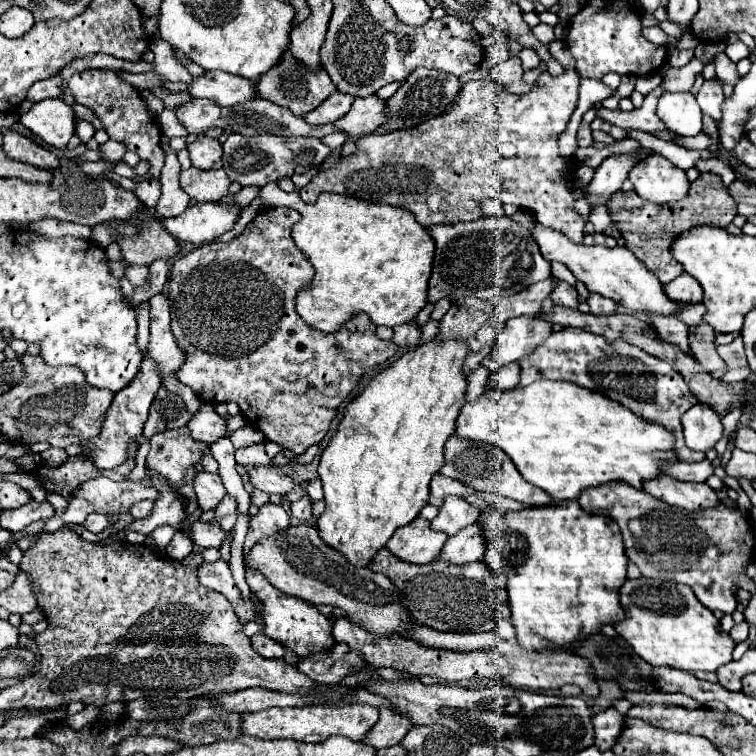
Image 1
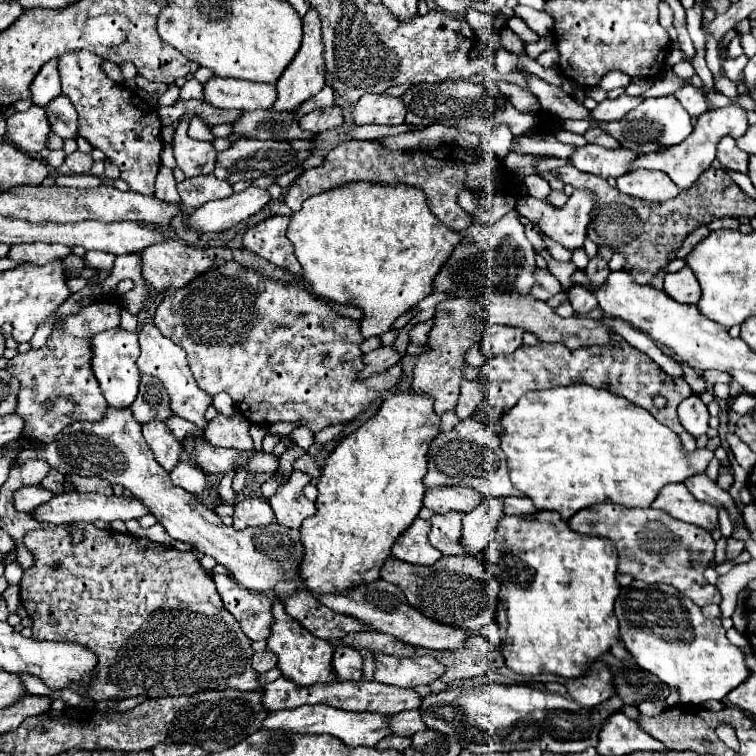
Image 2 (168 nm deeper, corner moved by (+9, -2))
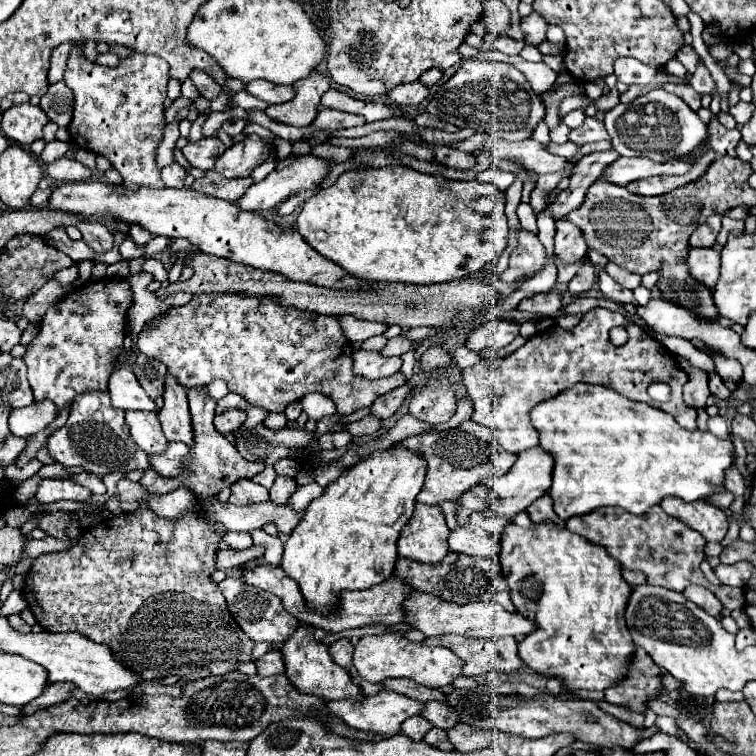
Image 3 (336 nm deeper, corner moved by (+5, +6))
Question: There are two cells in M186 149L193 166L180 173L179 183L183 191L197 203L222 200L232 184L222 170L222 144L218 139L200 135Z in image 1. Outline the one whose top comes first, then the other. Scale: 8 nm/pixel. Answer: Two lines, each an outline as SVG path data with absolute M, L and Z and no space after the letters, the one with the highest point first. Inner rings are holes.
M200 135L186 149L195 168L206 171L222 168L223 149L218 139Z
M195 166L181 171L179 183L190 199L197 200L197 203L222 200L232 184L222 168L206 171Z

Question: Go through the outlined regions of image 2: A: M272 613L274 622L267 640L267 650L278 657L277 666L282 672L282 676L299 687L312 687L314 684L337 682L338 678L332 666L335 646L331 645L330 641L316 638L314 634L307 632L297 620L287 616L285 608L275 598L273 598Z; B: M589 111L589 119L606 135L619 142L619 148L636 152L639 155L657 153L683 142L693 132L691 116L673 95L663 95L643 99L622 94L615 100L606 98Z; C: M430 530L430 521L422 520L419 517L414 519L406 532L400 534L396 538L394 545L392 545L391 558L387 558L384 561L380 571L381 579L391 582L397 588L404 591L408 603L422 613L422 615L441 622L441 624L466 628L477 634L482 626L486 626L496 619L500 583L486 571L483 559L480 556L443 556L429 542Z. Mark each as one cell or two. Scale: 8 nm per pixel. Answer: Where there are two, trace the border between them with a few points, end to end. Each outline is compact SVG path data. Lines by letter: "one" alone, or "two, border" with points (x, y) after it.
A: one
B: two, border (643, 99), (623, 116), (594, 124)
C: two, border (391, 557), (393, 556), (407, 563), (422, 566), (429, 565), (442, 557)

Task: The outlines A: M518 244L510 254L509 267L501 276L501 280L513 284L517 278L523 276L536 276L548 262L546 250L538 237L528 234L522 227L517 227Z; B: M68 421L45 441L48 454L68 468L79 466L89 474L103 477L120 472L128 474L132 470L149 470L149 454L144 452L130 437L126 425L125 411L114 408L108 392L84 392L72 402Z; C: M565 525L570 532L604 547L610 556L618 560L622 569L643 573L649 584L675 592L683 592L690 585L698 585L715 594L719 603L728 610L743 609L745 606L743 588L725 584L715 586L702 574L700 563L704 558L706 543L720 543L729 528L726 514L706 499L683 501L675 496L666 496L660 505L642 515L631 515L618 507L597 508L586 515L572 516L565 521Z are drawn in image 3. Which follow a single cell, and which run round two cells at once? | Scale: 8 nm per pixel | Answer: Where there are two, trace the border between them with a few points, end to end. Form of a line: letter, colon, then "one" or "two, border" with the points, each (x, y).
A: one
B: one
C: two, border (658, 506), (670, 515), (687, 523), (707, 541)

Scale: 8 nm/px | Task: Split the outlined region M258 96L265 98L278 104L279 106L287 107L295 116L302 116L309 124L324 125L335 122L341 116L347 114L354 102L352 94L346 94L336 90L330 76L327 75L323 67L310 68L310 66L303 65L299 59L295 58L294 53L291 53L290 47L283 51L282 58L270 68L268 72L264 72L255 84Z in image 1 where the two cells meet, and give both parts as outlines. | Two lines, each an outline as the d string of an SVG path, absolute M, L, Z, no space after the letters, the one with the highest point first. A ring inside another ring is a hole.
M290 47L283 51L282 58L268 72L264 72L258 78L255 87L258 96L279 106L287 107L295 116L302 117L320 106L336 89L323 67L310 68L310 66L303 65L303 62L295 58L294 53L291 53Z
M334 90L320 106L305 114L304 120L309 124L324 125L335 122L341 116L347 114L347 111L353 105L354 96Z

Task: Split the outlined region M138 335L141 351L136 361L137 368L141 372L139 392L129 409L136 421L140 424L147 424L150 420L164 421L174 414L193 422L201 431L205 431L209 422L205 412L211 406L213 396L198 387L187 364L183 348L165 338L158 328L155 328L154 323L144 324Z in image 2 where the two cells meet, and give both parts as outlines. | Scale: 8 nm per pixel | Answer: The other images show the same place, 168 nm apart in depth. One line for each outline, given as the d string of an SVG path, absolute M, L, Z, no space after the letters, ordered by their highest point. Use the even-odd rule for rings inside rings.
M154 323L144 324L144 326L138 332L140 356L136 361L137 368L141 374L146 374L158 378L167 390L171 400L171 412L174 415L193 422L201 431L205 431L209 420L205 417L205 412L212 404L212 397L210 394L203 392L194 376L190 371L190 367L187 364L186 353L183 348L179 348L178 345L171 342L169 338L158 331L155 328Z
M141 374L139 381L139 392L136 401L132 403L132 406L129 409L136 421L140 424L147 424L150 420L164 421L169 418L169 416L173 416L170 406L171 400L169 395L167 395L167 390L164 388L162 382L154 376Z

